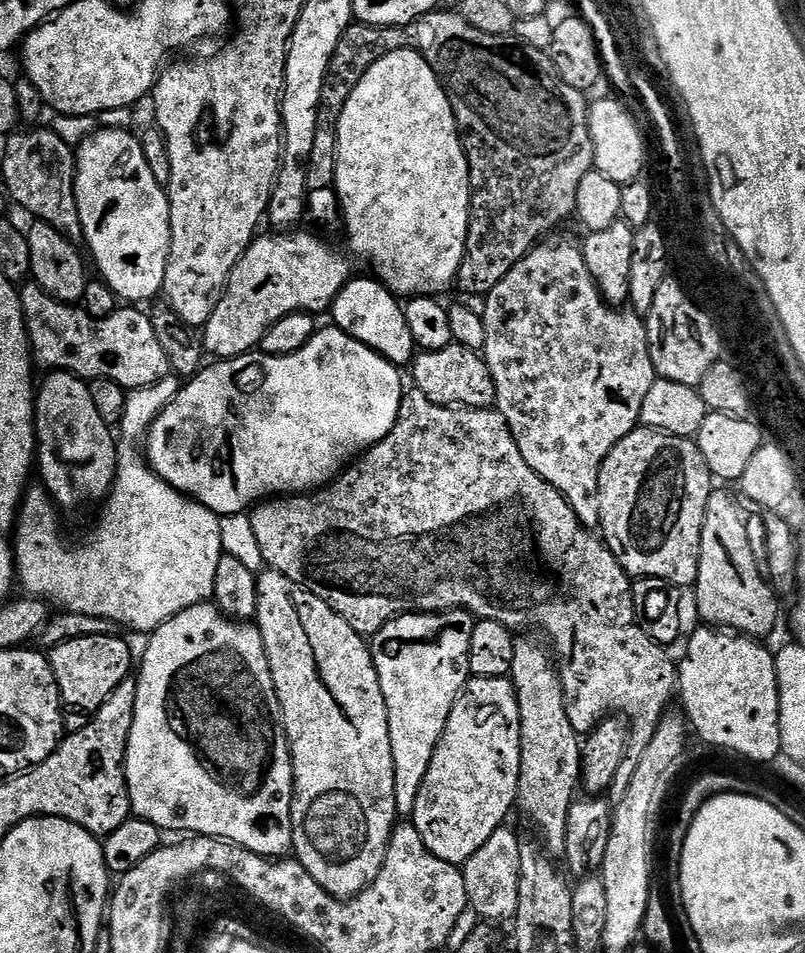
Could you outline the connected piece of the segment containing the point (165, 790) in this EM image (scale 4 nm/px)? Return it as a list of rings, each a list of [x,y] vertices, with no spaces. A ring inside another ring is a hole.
[[[201,602],[183,608],[171,616],[165,624],[159,624],[147,637],[144,657],[139,657],[138,672],[135,677],[136,697],[132,725],[128,731],[128,745],[124,751],[124,783],[128,785],[128,802],[133,817],[153,824],[155,828],[176,834],[195,834],[215,836],[237,844],[239,848],[250,850],[254,854],[269,858],[284,858],[293,851],[292,846],[292,757],[288,754],[288,741],[278,731],[278,720],[274,715],[274,696],[270,691],[272,675],[268,669],[266,646],[262,634],[255,623],[241,622],[224,615],[215,603]]]

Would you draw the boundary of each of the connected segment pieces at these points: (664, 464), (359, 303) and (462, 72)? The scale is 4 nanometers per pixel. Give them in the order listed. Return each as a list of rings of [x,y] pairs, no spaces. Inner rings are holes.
[[[643,426],[637,427],[635,432],[626,434],[601,462],[600,473],[596,482],[596,502],[599,508],[598,522],[600,522],[599,535],[602,537],[614,558],[624,567],[624,571],[632,578],[652,577],[655,580],[662,580],[669,585],[674,584],[677,589],[688,585],[695,585],[698,570],[698,557],[700,556],[700,534],[702,522],[704,521],[704,508],[708,504],[710,495],[709,489],[704,489],[710,481],[709,470],[704,465],[702,454],[696,445],[695,439],[683,436],[670,436],[667,432],[658,432]]]
[[[375,278],[356,279],[349,279],[343,290],[332,299],[331,323],[341,328],[347,336],[353,336],[358,342],[362,342],[367,348],[373,348],[379,356],[383,356],[391,364],[407,365],[413,359],[414,345],[410,326],[406,326],[401,301]]]
[[[437,10],[428,13],[427,16],[403,26],[394,28],[377,28],[370,24],[361,24],[353,22],[348,25],[348,29],[342,34],[342,38],[338,42],[338,46],[334,50],[334,54],[328,63],[328,70],[324,73],[324,89],[320,94],[323,107],[339,110],[343,108],[346,98],[352,92],[357,80],[363,76],[364,71],[378,59],[384,56],[389,50],[394,48],[415,48],[420,55],[426,58],[426,62],[434,70],[434,74],[440,80],[444,92],[448,96],[448,101],[452,107],[452,113],[456,119],[456,131],[460,133],[460,142],[462,145],[462,156],[466,161],[466,172],[468,168],[468,180],[470,191],[472,194],[472,211],[468,217],[468,243],[466,245],[466,255],[460,263],[460,275],[458,277],[458,288],[464,292],[480,292],[487,294],[499,280],[505,276],[512,265],[520,260],[528,253],[529,248],[533,247],[545,234],[551,230],[555,224],[560,224],[568,215],[572,216],[576,211],[575,192],[578,190],[578,184],[582,181],[582,176],[587,172],[593,171],[596,159],[594,158],[594,150],[592,149],[592,139],[588,130],[588,120],[585,109],[580,109],[580,104],[576,101],[577,93],[572,90],[560,90],[556,93],[557,85],[544,84],[544,80],[531,68],[528,64],[523,64],[510,49],[504,45],[505,41],[498,36],[490,34],[482,34],[482,30],[474,30],[474,26],[470,26],[460,15],[455,12],[443,12]]]

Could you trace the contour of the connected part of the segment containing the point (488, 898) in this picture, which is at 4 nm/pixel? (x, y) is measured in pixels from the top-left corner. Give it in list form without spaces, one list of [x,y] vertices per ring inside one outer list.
[[[501,826],[478,851],[462,865],[468,907],[484,920],[508,920],[518,910],[518,882],[520,881],[520,845],[512,832]]]

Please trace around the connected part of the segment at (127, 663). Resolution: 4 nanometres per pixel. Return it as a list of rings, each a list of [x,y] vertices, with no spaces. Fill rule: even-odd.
[[[80,636],[77,640],[68,640],[65,644],[57,646],[50,652],[50,663],[52,673],[56,679],[56,689],[60,692],[61,701],[72,708],[81,708],[87,714],[95,713],[97,708],[107,702],[112,696],[112,691],[129,677],[134,668],[134,656],[128,649],[128,644],[124,640],[119,640],[116,636]]]

